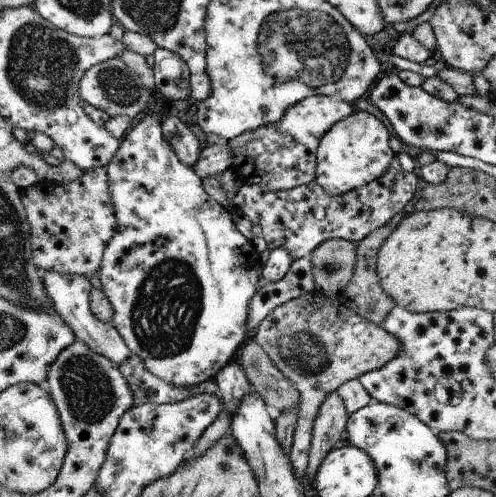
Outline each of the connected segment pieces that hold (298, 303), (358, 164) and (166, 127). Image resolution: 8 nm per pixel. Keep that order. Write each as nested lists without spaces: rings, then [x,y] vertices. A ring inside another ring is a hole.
[[[316,289],[275,308],[254,331],[253,338],[299,389],[300,403],[288,455],[296,478],[307,474],[311,439],[316,416],[324,400],[349,380],[386,366],[400,354],[400,340],[383,326],[368,322],[343,301],[343,296],[328,298]]]
[[[353,112],[347,118],[339,120],[322,138],[319,144],[315,170],[315,181],[330,196],[342,196],[351,190],[358,190],[380,180],[388,172],[394,152],[388,146],[390,132],[388,128],[372,114]]]
[[[169,113],[164,118],[162,128],[168,144],[175,148],[176,156],[179,156],[184,164],[190,167],[194,166],[196,160],[200,159],[200,142],[194,136],[194,132],[186,124],[182,124],[175,113]]]

